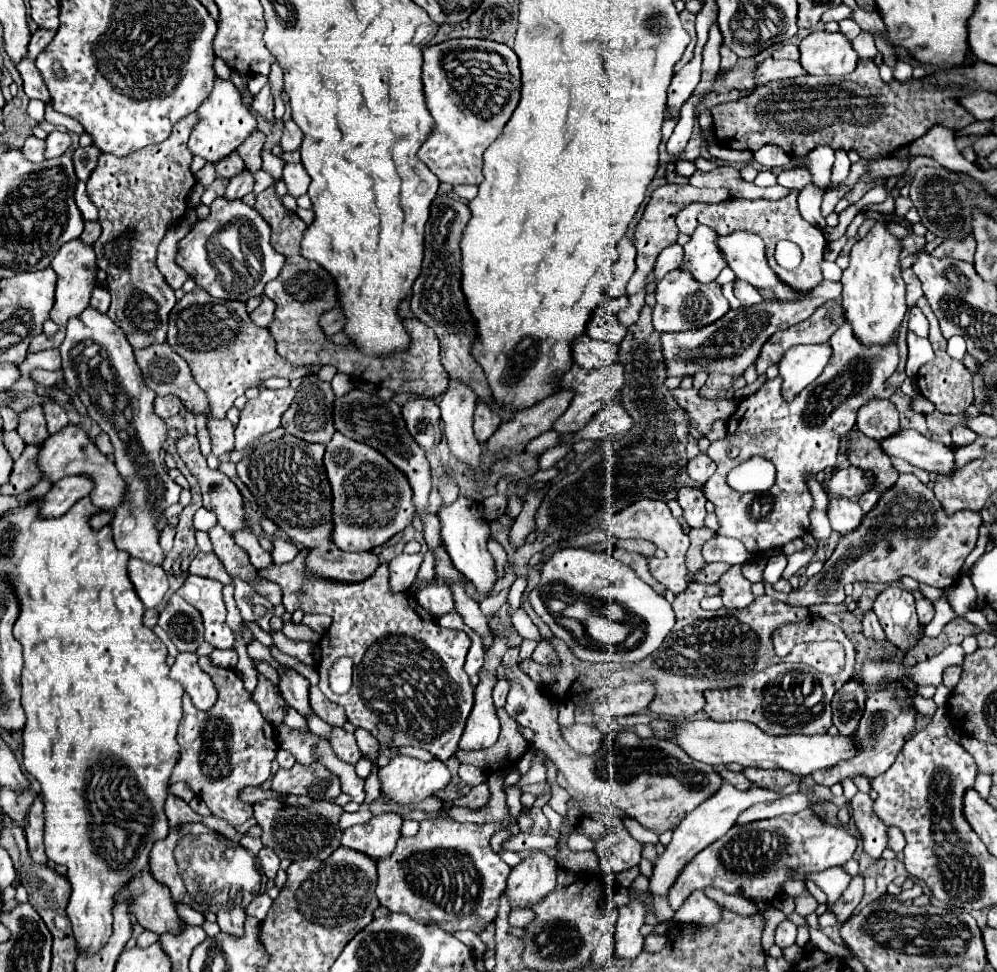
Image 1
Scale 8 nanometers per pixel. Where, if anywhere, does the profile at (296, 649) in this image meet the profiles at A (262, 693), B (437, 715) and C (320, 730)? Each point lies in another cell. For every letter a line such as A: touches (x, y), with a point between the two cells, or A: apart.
A: apart
B: touches (319, 656)
C: apart

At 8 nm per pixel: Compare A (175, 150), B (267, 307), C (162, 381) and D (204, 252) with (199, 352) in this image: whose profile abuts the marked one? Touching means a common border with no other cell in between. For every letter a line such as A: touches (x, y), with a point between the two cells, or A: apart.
A: touches (168, 321)
B: touches (255, 322)
C: touches (191, 374)
D: touches (217, 298)

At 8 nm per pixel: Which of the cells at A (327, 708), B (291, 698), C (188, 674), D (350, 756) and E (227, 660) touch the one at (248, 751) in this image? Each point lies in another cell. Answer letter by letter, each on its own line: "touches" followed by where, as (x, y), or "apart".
A: apart
B: apart
C: touches (200, 709)
D: apart
E: touches (220, 667)

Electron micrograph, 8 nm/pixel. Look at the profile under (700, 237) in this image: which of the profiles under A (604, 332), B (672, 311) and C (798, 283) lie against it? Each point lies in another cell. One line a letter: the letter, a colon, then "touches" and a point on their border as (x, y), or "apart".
A: apart
B: touches (695, 279)
C: touches (708, 228)

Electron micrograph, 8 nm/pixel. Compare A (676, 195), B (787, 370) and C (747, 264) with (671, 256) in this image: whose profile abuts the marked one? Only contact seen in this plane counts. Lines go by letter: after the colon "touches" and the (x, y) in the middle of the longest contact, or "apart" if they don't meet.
A: touches (659, 253)
B: apart
C: apart

